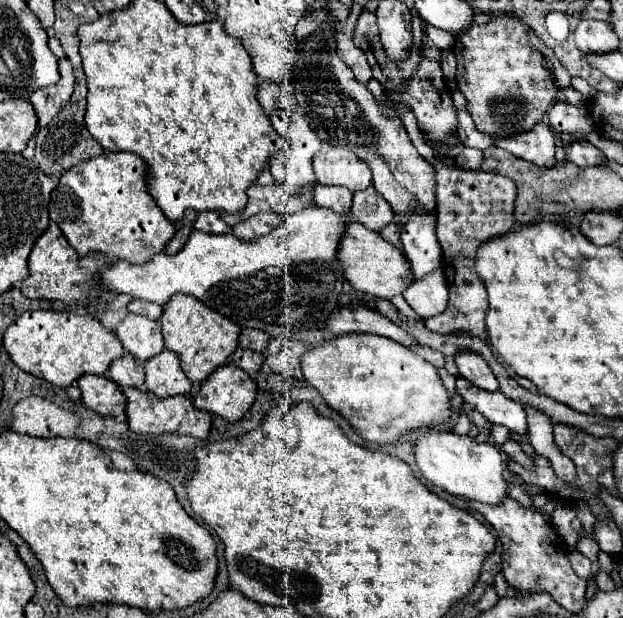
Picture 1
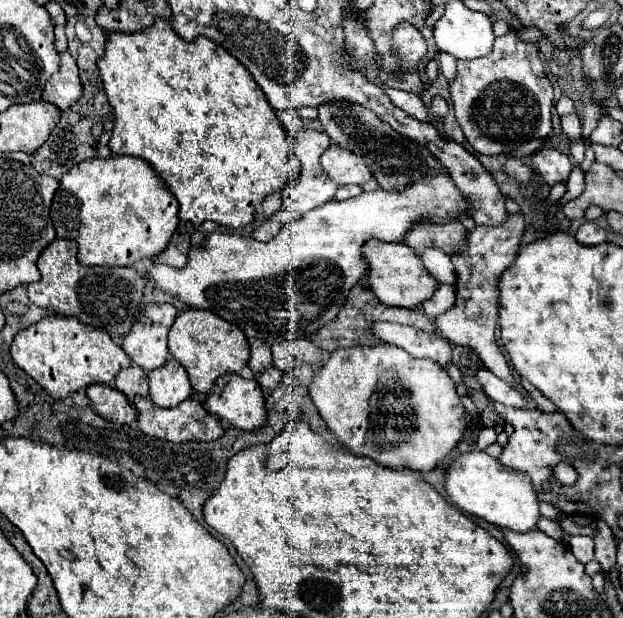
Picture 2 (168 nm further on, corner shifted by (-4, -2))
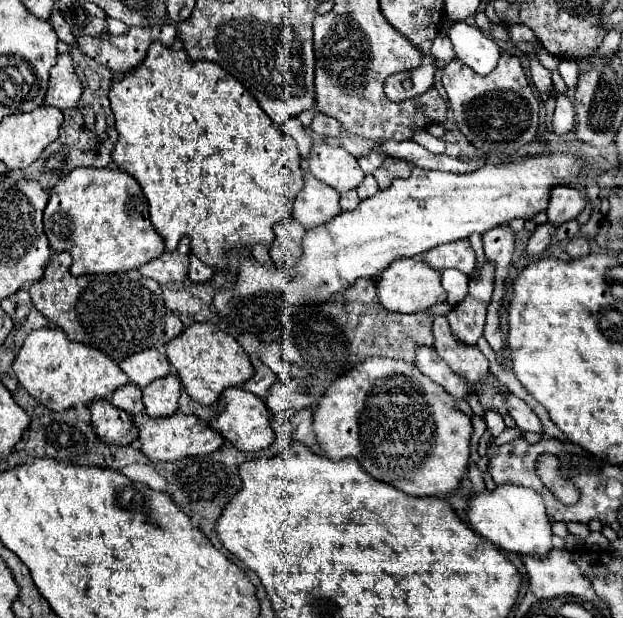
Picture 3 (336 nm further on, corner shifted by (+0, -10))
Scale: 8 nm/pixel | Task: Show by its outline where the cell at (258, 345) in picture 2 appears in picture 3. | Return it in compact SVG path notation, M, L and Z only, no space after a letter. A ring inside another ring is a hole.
M258 363L254 377L244 385L244 389L254 393L254 395L260 395L262 399L266 399L268 393L270 393L270 387L274 385L274 381L276 381L276 375L266 365Z

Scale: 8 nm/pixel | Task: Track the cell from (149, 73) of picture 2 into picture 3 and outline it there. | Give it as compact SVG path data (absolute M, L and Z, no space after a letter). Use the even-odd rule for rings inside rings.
M152 43L150 45L150 51L144 59L144 63L140 67L136 67L132 73L124 75L122 79L118 77L118 81L112 83L112 89L110 89L110 103L112 103L112 111L114 111L114 117L116 117L116 131L118 131L118 143L112 151L112 159L114 163L126 171L128 175L132 175L140 185L142 185L142 191L150 203L150 219L152 219L152 225L154 229L158 231L158 235L164 239L164 245L166 245L166 251L176 251L178 247L178 241L182 237L190 237L190 247L192 247L192 253L202 261L206 263L208 267L216 269L216 271L222 271L222 273L228 273L228 261L226 261L226 255L232 251L232 249L250 249L252 245L260 243L260 245L270 245L274 241L274 225L286 221L292 217L292 205L294 205L294 199L296 195L300 193L300 189L304 187L304 169L302 169L302 163L300 163L300 153L296 149L296 143L292 137L284 135L272 121L270 117L258 107L258 101L242 87L242 83L238 83L230 73L222 71L222 67L214 65L214 63L194 63L190 61L190 57L186 55L186 51L182 47L162 47L160 43Z

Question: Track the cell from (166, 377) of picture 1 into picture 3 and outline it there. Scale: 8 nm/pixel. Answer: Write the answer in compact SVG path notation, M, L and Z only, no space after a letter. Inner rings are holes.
M168 375L154 383L148 383L144 389L144 407L150 417L168 417L178 411L178 399L182 393L180 379Z

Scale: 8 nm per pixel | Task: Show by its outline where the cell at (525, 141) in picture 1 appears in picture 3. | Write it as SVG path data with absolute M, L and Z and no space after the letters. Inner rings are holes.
M558 187L558 189L552 191L550 203L548 203L548 209L546 209L548 223L558 227L566 221L572 221L582 213L584 207L586 207L586 197L582 193L578 193L578 189Z

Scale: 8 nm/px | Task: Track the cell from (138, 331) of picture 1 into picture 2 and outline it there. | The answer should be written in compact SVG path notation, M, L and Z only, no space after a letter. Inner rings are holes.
M134 323L122 337L122 349L144 371L158 369L168 359L168 327L158 323Z

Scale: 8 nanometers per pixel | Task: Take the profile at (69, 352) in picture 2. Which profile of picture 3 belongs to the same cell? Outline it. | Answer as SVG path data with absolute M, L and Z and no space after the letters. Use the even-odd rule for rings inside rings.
M60 327L34 331L20 347L12 369L20 385L52 411L66 411L78 403L88 405L96 399L108 399L118 387L128 383L126 373L122 373L114 359L98 349L70 341Z

